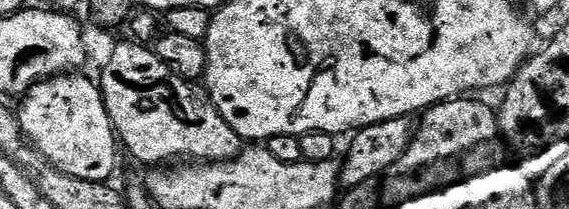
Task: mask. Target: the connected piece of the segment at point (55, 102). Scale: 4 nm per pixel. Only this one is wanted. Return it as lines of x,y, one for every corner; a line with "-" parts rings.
62,74
52,76
49,80
41,80
25,93
20,101
21,110
16,113
17,121
21,124
21,133
26,140
33,145
35,151
47,158
63,174
71,174
75,178
84,180
110,179
109,175
117,168
117,152
119,153
119,141
113,130
113,123
105,109
105,103
101,97
101,89
81,74

